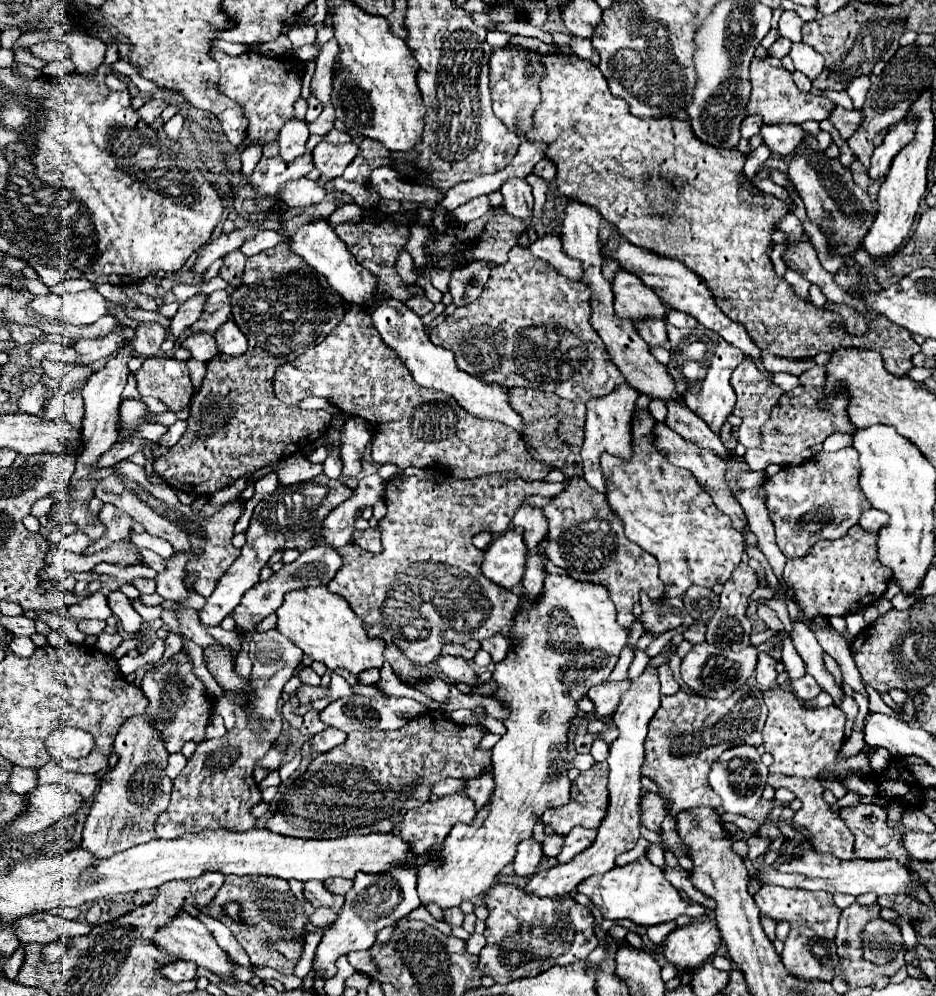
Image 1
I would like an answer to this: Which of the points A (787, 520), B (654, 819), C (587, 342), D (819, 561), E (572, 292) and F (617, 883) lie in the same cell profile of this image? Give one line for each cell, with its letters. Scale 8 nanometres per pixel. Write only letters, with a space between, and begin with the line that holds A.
A
B
C E
D
F

